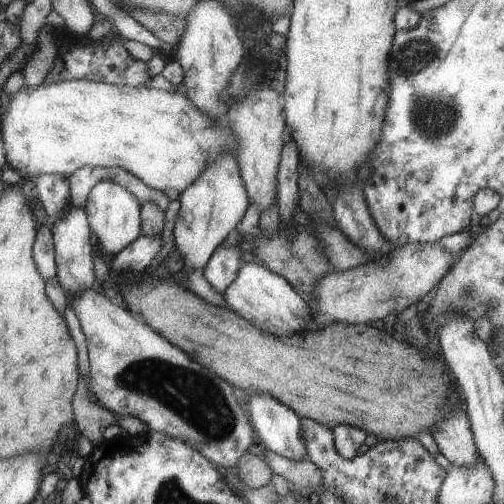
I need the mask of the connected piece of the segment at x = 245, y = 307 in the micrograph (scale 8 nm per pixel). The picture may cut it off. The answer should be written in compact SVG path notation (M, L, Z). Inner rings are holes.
M242 262L236 279L226 288L222 296L225 304L234 313L263 332L284 338L313 328L310 306L285 279L262 264Z

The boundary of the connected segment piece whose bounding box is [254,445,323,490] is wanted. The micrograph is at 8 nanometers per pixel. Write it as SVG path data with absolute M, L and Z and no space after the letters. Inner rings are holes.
M261 446L254 448L263 460L272 468L276 475L286 479L293 489L314 488L318 490L323 480L323 472L320 471L310 460L295 462L274 452L268 451Z

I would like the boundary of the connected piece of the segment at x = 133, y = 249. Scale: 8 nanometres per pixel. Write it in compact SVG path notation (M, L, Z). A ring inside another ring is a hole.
M161 235L158 237L140 236L114 258L112 269L120 272L127 270L144 273L153 257L162 250L163 246Z

